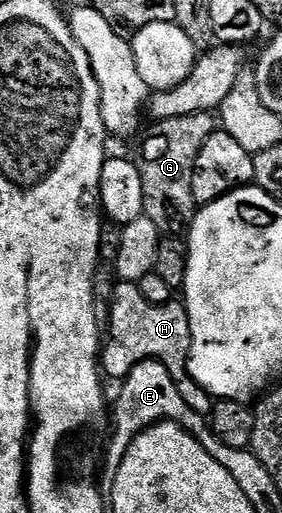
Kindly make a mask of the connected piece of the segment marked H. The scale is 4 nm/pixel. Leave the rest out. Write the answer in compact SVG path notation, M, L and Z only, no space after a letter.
M124 281L115 284L113 300L109 304L108 332L110 338L105 338L104 348L100 353L100 368L107 378L118 377L124 379L141 361L159 361L168 367L172 379L178 384L180 395L183 396L182 403L190 408L191 413L209 414L212 408L212 398L204 387L200 387L190 377L188 362L190 359L190 320L185 304L181 300L172 299L166 305L153 305L140 295L137 284L133 281Z

